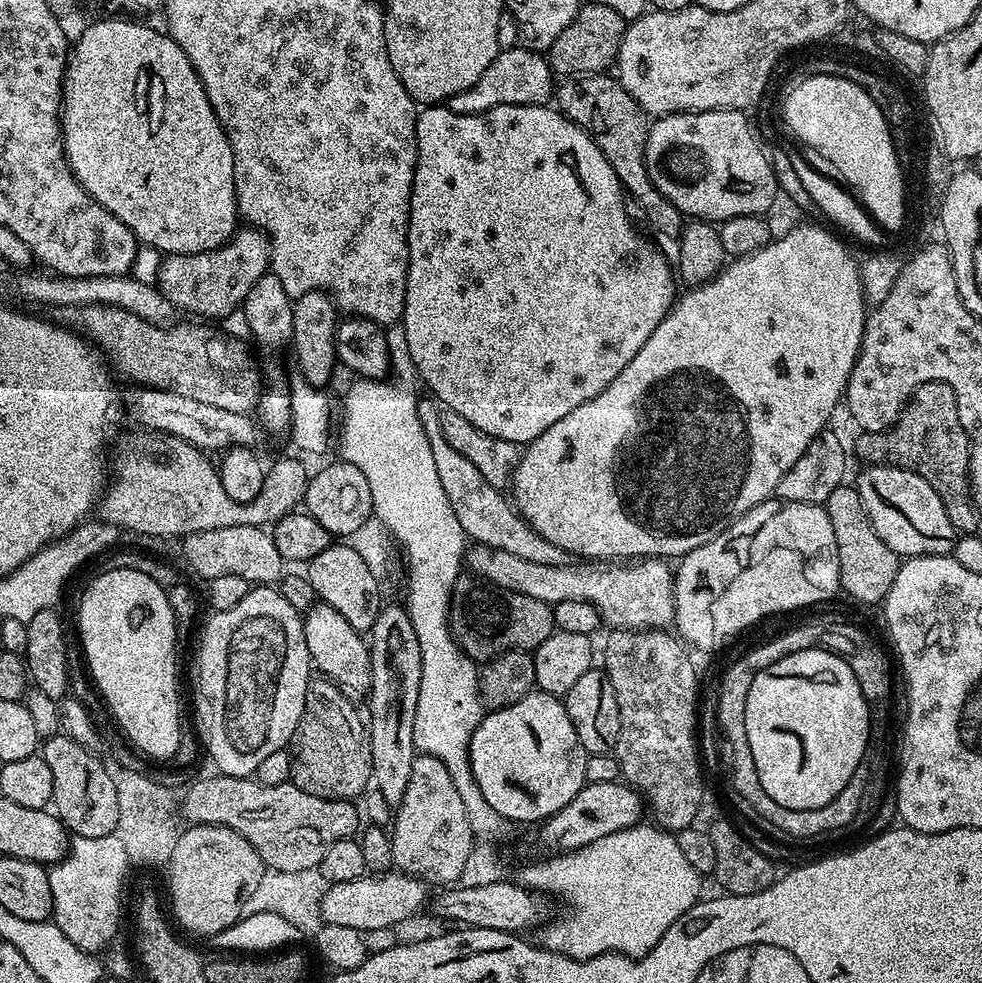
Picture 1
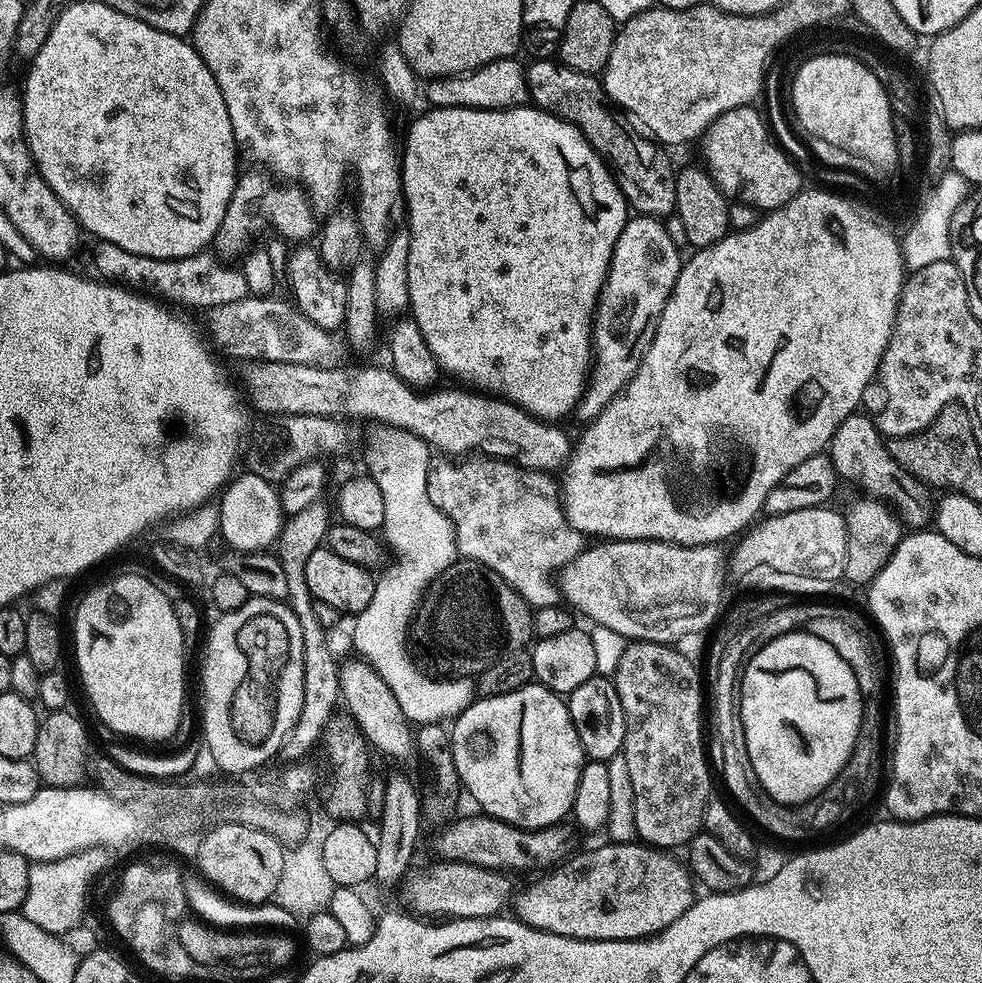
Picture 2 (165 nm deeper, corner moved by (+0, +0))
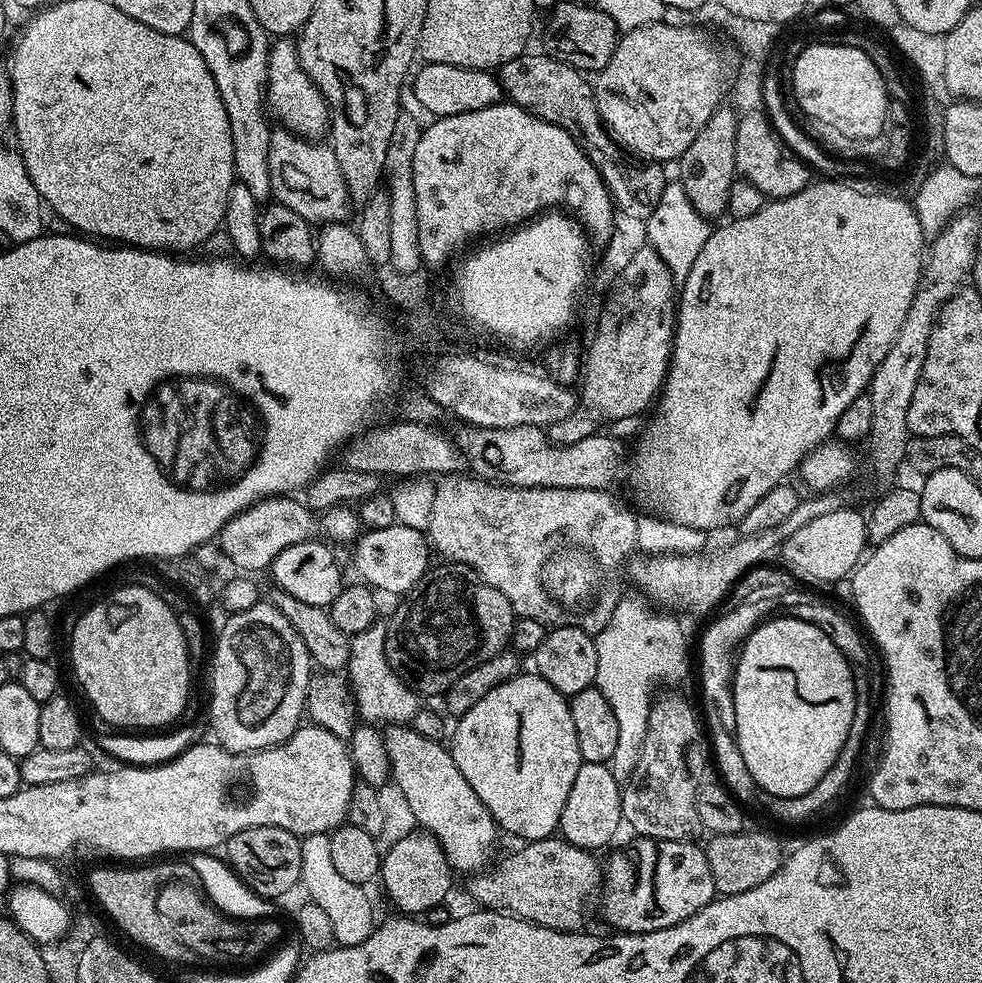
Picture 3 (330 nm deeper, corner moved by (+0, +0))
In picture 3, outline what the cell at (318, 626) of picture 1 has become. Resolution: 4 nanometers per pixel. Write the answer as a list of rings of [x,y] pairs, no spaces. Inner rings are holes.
[[[410,726],[389,727],[383,735],[392,763],[391,783],[402,790],[417,825],[440,843],[457,873],[475,874],[487,869],[493,859],[488,843],[498,835],[498,829],[490,810],[482,806],[482,798],[462,778],[462,770],[458,770],[451,751],[445,745],[443,748],[440,740],[426,738]]]

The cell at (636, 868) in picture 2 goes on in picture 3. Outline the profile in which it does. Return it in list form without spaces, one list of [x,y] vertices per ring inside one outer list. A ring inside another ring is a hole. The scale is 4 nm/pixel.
[[[641,839],[640,868],[628,852],[616,852],[606,860],[606,879],[602,884],[604,897],[600,908],[621,933],[653,932],[674,926],[702,910],[718,893],[707,862],[705,849],[686,840]]]

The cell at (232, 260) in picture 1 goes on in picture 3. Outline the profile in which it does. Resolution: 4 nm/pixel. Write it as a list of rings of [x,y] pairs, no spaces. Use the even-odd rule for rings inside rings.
[[[283,126],[277,127],[271,135],[268,162],[272,190],[276,194],[284,191],[278,196],[279,203],[290,206],[290,210],[302,214],[302,218],[316,226],[347,221],[350,209],[348,187],[332,147],[324,142],[313,142]]]

